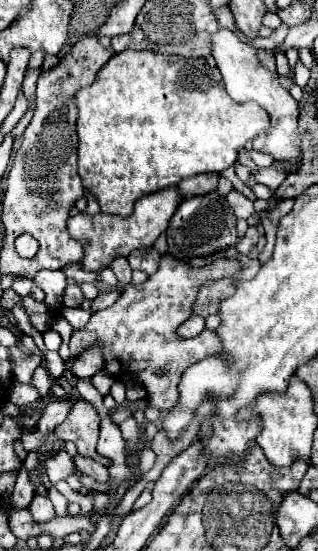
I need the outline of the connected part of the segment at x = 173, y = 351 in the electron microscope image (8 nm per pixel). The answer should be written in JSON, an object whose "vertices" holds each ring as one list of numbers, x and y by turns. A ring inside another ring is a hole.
{"vertices":[[165,254,161,258,159,270,139,288,129,284,125,292,121,292,119,300,95,312,87,326,75,330,71,336,71,354,77,356,89,346,101,346,105,352,105,370,115,378,122,380,135,372,135,380,147,388,149,404,161,412,171,410,177,404,177,384,181,372,197,360,211,356,221,348,219,338,213,330,203,330,199,336,183,340,175,332,177,328,191,316,191,304,197,296,203,280,217,280,223,276,233,276,241,264,237,260,215,260,205,268,191,268,187,262,175,260],[163,368,165,374,157,376,155,372]]}

